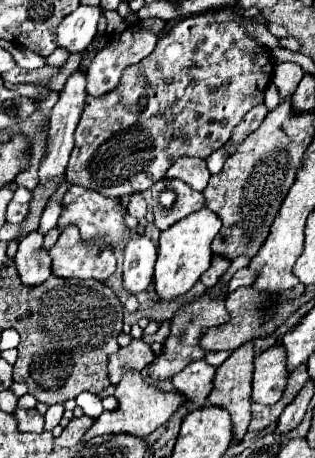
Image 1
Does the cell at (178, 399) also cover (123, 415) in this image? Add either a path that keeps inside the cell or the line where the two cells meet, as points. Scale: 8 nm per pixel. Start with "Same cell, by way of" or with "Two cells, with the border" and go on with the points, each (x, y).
Same cell, by way of (150, 409)

